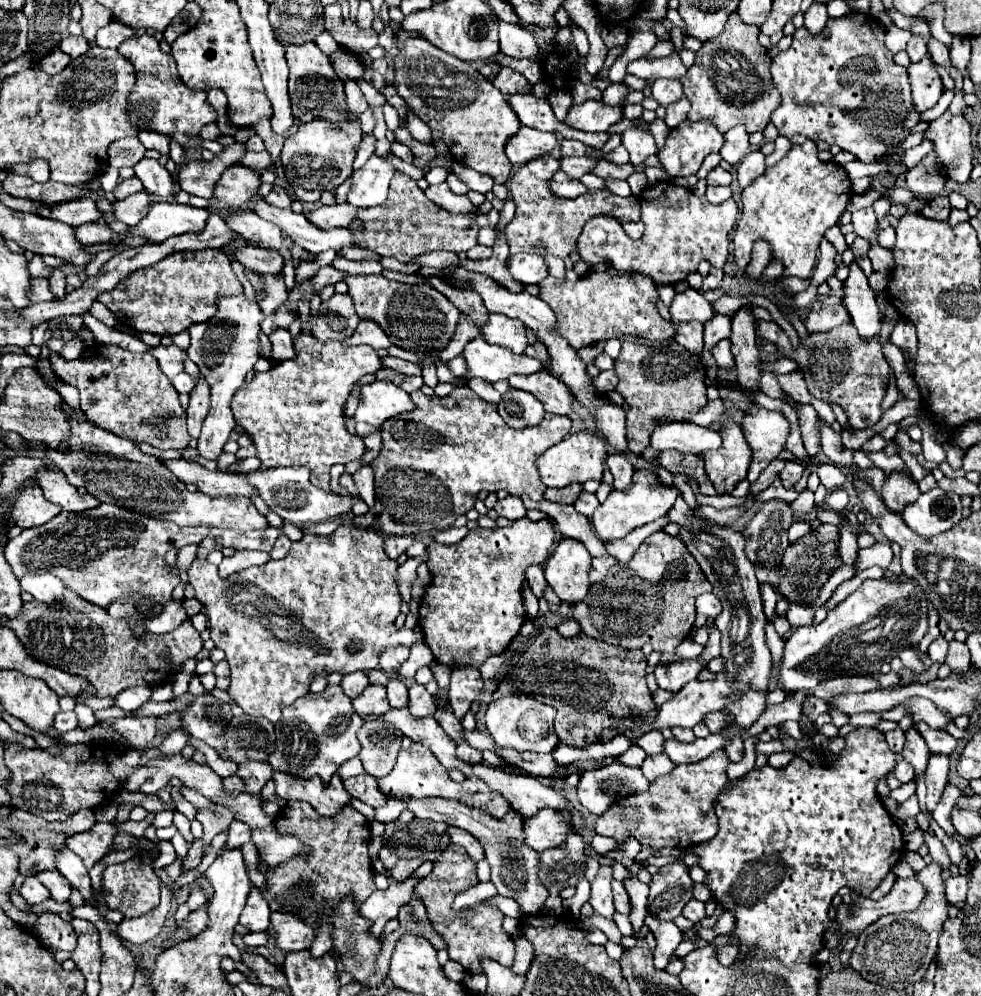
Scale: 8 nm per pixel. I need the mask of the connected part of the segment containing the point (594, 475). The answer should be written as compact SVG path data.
M574 433L568 435L564 441L558 445L550 447L540 459L538 459L538 471L540 471L540 481L546 487L562 489L570 483L586 483L588 479L602 479L602 461L608 457L604 441L600 437L590 435L590 433Z

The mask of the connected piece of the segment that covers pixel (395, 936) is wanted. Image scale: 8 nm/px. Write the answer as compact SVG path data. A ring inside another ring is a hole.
M414 899L410 901L408 905L404 905L398 913L398 921L400 921L400 927L392 933L392 935L386 935L384 937L384 953L380 955L380 965L376 965L376 969L380 969L380 973L388 973L388 967L390 967L390 957L392 957L392 949L396 945L396 941L404 935L404 933L416 933L416 935L422 935L426 937L430 943L434 943L434 947L440 951L440 949L446 949L446 941L434 931L434 927L430 925L428 917L426 917L426 907L422 901Z

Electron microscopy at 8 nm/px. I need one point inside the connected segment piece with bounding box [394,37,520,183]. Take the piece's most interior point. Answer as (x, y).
(461, 107)

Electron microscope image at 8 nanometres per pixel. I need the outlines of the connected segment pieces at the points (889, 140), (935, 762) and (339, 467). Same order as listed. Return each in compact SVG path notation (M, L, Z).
M850 13L838 19L828 19L826 29L816 37L804 27L796 29L792 47L772 59L770 73L782 95L780 107L772 113L772 123L778 127L780 135L788 137L792 143L804 143L806 139L826 141L828 145L838 145L856 159L870 163L882 159L890 147L902 143L918 123L906 67L892 61L892 53L884 43L884 25L872 15Z
M930 755L924 783L928 787L926 805L928 805L928 811L932 811L938 805L942 791L948 783L948 757L946 755Z
M336 464L331 467L330 477L331 477L331 488L332 493L340 493L340 495L346 495L348 491L340 485L340 475L345 472L345 466L342 464Z

